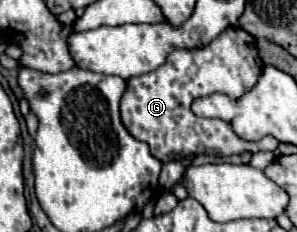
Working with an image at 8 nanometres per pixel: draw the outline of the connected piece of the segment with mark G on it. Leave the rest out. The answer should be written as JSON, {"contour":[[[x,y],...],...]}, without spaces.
{"contour":[[[228,27],[218,39],[198,49],[174,49],[168,61],[152,73],[128,79],[128,89],[120,101],[122,123],[132,137],[146,141],[150,151],[160,161],[172,161],[172,157],[188,157],[192,153],[210,155],[234,155],[244,151],[274,151],[278,141],[272,135],[262,137],[258,143],[244,141],[234,133],[230,123],[222,119],[202,119],[190,109],[192,101],[210,93],[224,93],[230,99],[240,99],[262,73],[262,61],[258,63],[256,39],[240,27]]]}

